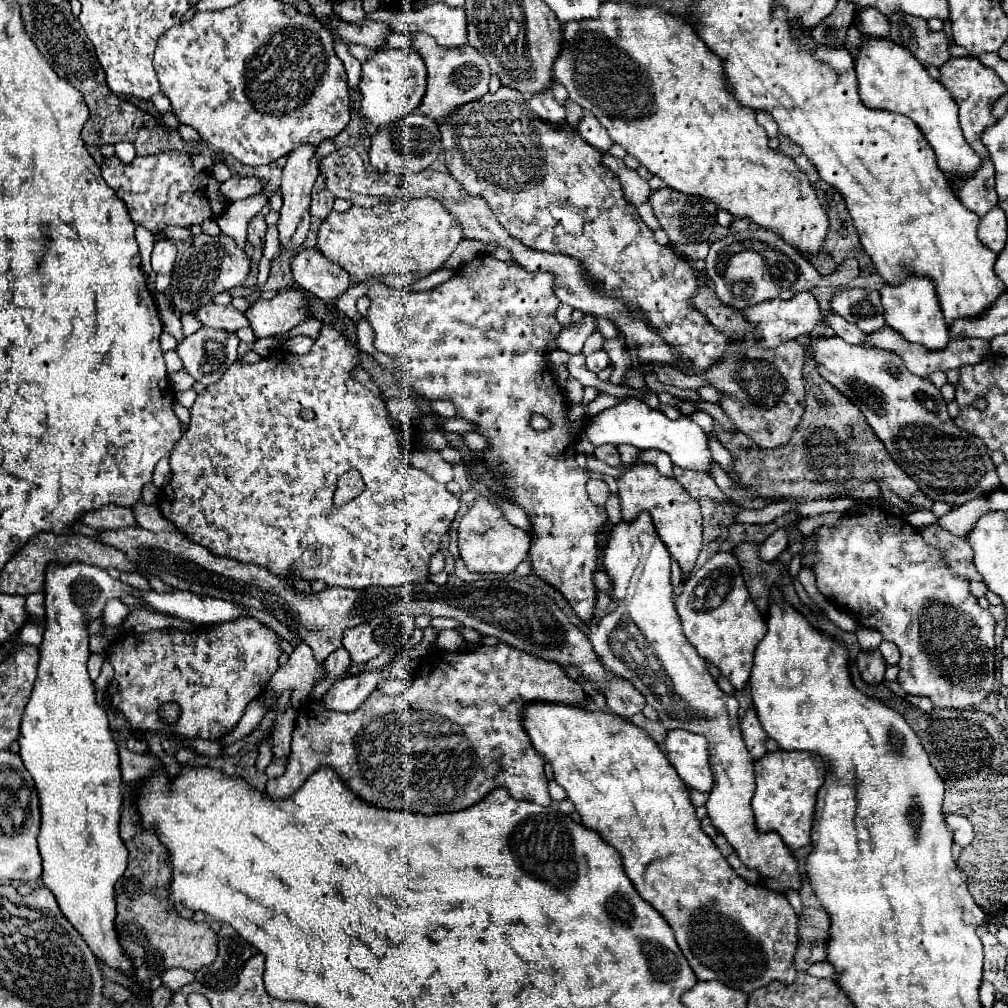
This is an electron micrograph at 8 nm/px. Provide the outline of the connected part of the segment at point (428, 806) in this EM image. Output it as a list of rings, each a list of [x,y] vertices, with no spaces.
[[[508,644],[478,646],[472,652],[436,652],[426,662],[426,668],[398,696],[386,696],[376,690],[372,698],[368,696],[366,702],[350,714],[322,710],[320,702],[308,700],[298,710],[286,774],[268,780],[266,794],[274,800],[290,798],[310,774],[328,766],[360,800],[384,810],[410,814],[458,812],[478,804],[496,788],[506,788],[514,800],[548,806],[552,798],[544,776],[544,758],[534,750],[522,724],[522,708],[530,702],[556,702],[584,708],[588,696],[556,662],[540,660]]]

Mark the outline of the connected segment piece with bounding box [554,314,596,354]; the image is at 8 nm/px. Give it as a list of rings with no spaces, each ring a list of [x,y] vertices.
[[[584,316],[582,320],[578,322],[572,322],[568,326],[562,326],[560,334],[556,336],[556,348],[562,350],[562,352],[568,352],[568,354],[578,354],[584,346],[584,340],[596,330],[594,326],[594,318],[592,316]]]

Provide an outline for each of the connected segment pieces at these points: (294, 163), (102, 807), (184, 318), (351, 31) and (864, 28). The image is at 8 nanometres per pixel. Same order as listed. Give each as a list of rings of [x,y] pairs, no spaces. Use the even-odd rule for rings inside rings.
[[[300,146],[294,150],[292,156],[288,156],[288,162],[282,170],[282,194],[284,194],[284,204],[280,210],[280,220],[278,220],[278,230],[280,230],[280,252],[294,252],[308,234],[310,228],[310,192],[312,186],[318,178],[318,162],[314,158],[316,150],[310,150],[310,146]]]
[[[50,564],[46,574],[46,630],[44,640],[40,646],[40,662],[38,662],[38,676],[34,682],[32,696],[26,704],[22,724],[20,724],[20,758],[34,778],[34,786],[40,798],[40,814],[42,826],[38,836],[38,850],[44,860],[42,882],[44,886],[56,896],[62,914],[68,922],[78,930],[82,940],[88,944],[92,954],[98,958],[100,964],[120,972],[122,976],[134,982],[134,964],[132,958],[124,952],[118,942],[118,932],[114,928],[116,920],[116,894],[114,884],[128,868],[128,850],[120,838],[120,812],[122,812],[122,774],[120,774],[120,756],[118,746],[112,740],[106,708],[96,704],[94,698],[94,682],[88,676],[86,662],[90,658],[88,650],[88,622],[102,616],[104,604],[108,598],[118,598],[120,594],[134,594],[148,602],[152,608],[172,614],[182,620],[190,620],[196,624],[218,624],[218,622],[232,622],[236,618],[248,616],[248,612],[230,600],[206,598],[198,594],[186,592],[138,592],[120,580],[108,576],[106,570],[94,568],[90,564],[68,564],[58,566]]]
[[[175,309],[175,313],[178,314],[182,323],[183,335],[189,336],[199,330],[202,326],[201,324],[190,314],[180,314],[178,310]]]
[[[338,16],[330,18],[330,26],[348,44],[352,44],[352,42],[362,44],[362,46],[370,48],[372,52],[380,50],[386,44],[386,36],[392,32],[392,28],[386,22],[362,20],[362,22],[356,22],[356,24],[348,24],[348,22],[342,22]]]
[[[862,10],[856,14],[854,20],[856,28],[872,38],[888,38],[890,36],[890,22],[886,16],[878,14],[878,10]]]

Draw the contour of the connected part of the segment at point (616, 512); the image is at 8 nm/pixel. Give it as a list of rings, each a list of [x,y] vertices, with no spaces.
[[[610,496],[610,500],[606,502],[606,512],[608,512],[608,522],[610,524],[618,524],[622,518],[620,518],[620,500],[618,496]]]

